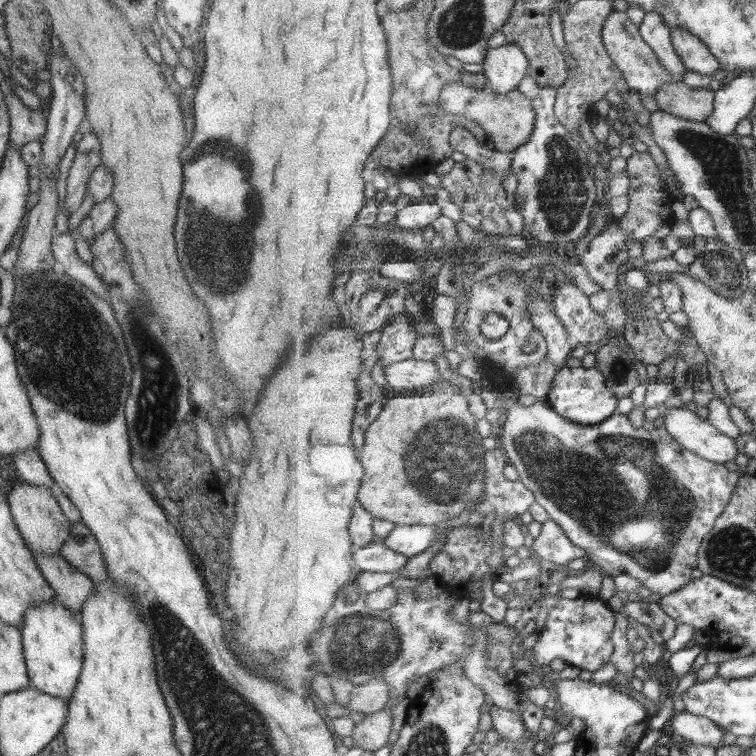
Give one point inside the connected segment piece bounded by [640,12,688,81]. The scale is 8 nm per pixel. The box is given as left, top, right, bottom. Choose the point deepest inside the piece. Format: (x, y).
(654, 30)

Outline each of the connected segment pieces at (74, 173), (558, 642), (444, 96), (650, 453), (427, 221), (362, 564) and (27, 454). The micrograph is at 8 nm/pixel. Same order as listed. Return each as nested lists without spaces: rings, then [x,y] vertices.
[[[84,125],[83,132],[83,137],[76,145],[73,161],[71,161],[66,179],[63,205],[70,215],[73,215],[73,212],[86,196],[89,175],[97,166],[101,165],[99,139],[86,125]]]
[[[562,598],[549,612],[548,619],[533,647],[537,666],[547,668],[553,660],[562,660],[580,670],[595,672],[612,661],[615,644],[612,642],[616,628],[615,611],[602,600]]]
[[[451,82],[443,86],[439,94],[439,107],[444,108],[447,114],[476,121],[482,126],[491,138],[497,152],[512,154],[525,146],[536,125],[536,110],[533,108],[529,94],[515,89],[511,92],[496,93],[489,88],[474,89],[458,82]]]
[[[517,396],[515,399],[505,397],[502,400],[502,406],[506,410],[506,420],[501,428],[498,444],[507,453],[510,464],[517,470],[519,480],[535,495],[536,501],[547,509],[550,518],[561,526],[568,534],[568,537],[577,546],[587,551],[590,560],[599,565],[611,578],[620,574],[628,574],[633,578],[638,578],[649,590],[659,594],[660,598],[666,597],[692,581],[693,577],[698,574],[701,545],[704,544],[705,537],[712,532],[717,519],[728,508],[731,497],[742,477],[742,472],[731,472],[729,468],[725,468],[725,464],[711,462],[693,451],[687,450],[662,425],[650,432],[633,428],[627,414],[616,412],[601,424],[585,426],[581,423],[571,422],[545,403],[533,403],[529,406],[523,406],[517,400]]]
[[[424,197],[417,204],[406,203],[403,210],[398,212],[396,221],[391,227],[394,230],[422,230],[433,224],[439,216],[442,216],[441,206],[434,201],[434,198]]]
[[[383,541],[358,548],[354,563],[358,571],[397,573],[407,564],[408,556],[391,550]]]
[[[25,449],[16,452],[8,460],[12,460],[15,470],[17,470],[18,475],[24,481],[33,483],[34,485],[41,485],[48,489],[54,483],[36,449]]]

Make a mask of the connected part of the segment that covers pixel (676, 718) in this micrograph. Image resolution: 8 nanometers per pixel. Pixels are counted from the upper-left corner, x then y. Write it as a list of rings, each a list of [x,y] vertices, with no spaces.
[[[687,709],[673,712],[672,732],[686,738],[692,744],[723,746],[723,734],[726,732],[710,718],[697,716]]]

